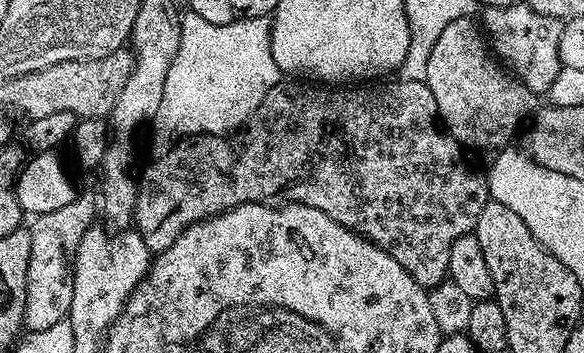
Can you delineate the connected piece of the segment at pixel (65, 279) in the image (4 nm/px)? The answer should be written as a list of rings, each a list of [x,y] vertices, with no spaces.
[[[79,194],[68,205],[56,209],[53,213],[44,213],[33,220],[34,227],[29,228],[32,249],[28,257],[28,285],[26,286],[26,308],[22,314],[22,322],[30,331],[49,329],[60,321],[68,318],[72,309],[72,289],[74,288],[74,268],[72,260],[74,251],[80,245],[80,239],[84,237],[86,230],[95,226],[94,211],[96,215],[96,203],[88,196]]]

